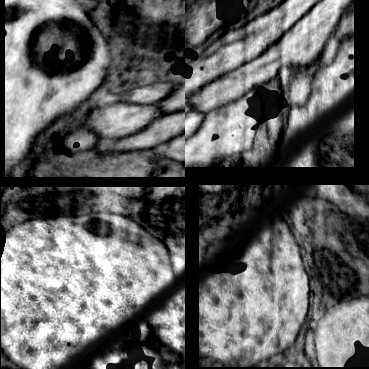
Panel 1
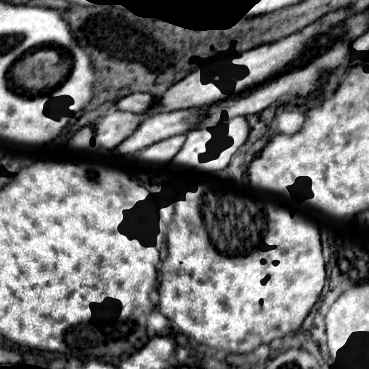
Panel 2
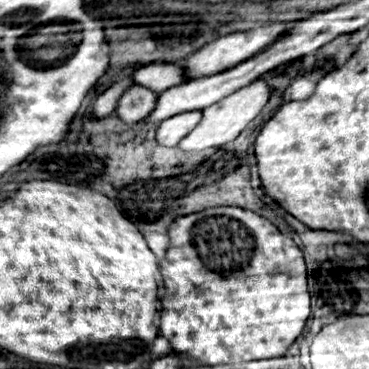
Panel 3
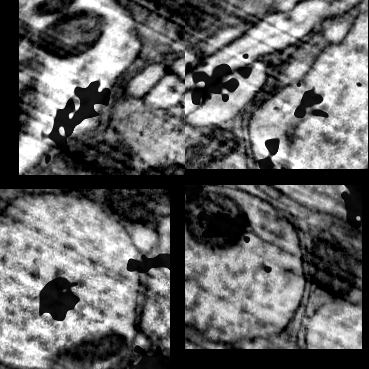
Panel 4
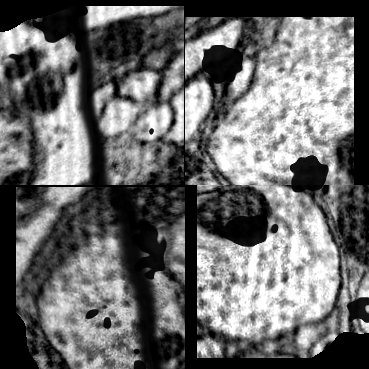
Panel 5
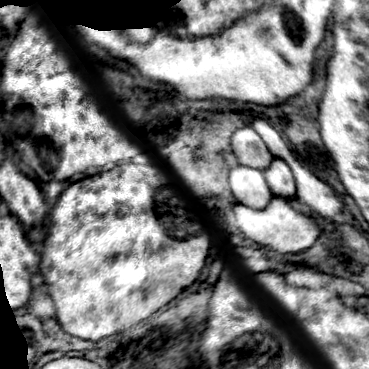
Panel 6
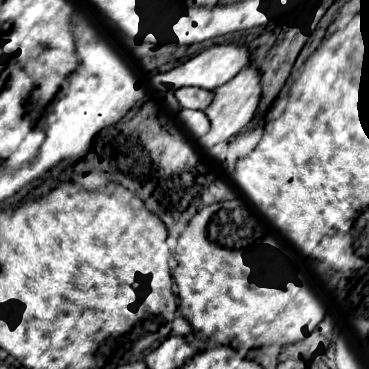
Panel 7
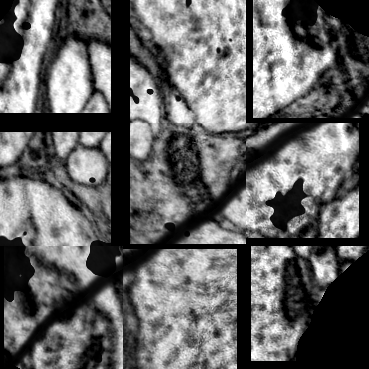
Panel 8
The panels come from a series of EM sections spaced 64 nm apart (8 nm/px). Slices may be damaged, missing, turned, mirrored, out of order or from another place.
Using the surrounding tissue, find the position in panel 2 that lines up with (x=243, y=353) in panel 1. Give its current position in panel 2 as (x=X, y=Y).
(x=237, y=339)

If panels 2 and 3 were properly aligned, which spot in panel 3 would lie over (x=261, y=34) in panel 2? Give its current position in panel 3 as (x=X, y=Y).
(x=277, y=11)

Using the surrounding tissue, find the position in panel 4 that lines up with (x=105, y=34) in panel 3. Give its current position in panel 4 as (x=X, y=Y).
(x=128, y=28)

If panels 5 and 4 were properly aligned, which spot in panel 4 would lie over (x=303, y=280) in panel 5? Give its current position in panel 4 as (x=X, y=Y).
(x=265, y=295)

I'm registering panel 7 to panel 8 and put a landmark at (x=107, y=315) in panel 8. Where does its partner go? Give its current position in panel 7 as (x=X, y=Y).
(x=42, y=163)

